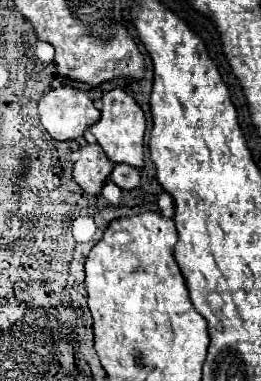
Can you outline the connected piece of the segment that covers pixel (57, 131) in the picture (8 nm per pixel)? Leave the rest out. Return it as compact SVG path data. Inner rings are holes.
M71 85L49 89L39 101L41 123L55 141L75 141L101 117L85 91Z

